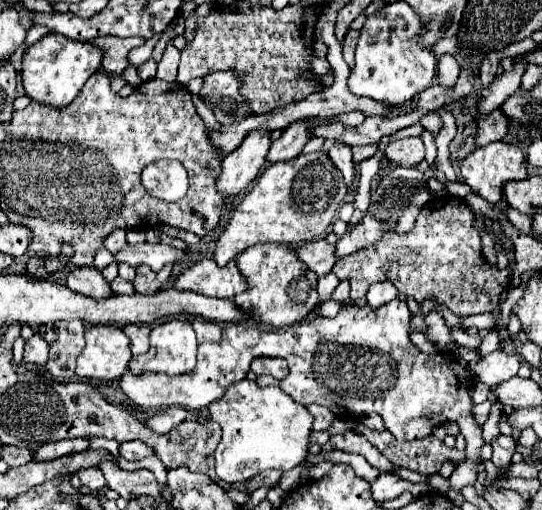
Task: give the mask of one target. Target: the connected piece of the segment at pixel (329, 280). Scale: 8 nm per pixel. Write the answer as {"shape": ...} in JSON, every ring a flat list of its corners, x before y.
{"shape":[[328,273,328,275,324,275,324,277,318,279,318,295,320,295,320,303,316,305,316,311,314,311,316,317,320,315,320,305,322,305,324,301,330,299,330,295,332,295,332,291,334,291,336,287,338,287,338,279,336,279,334,273]]}

